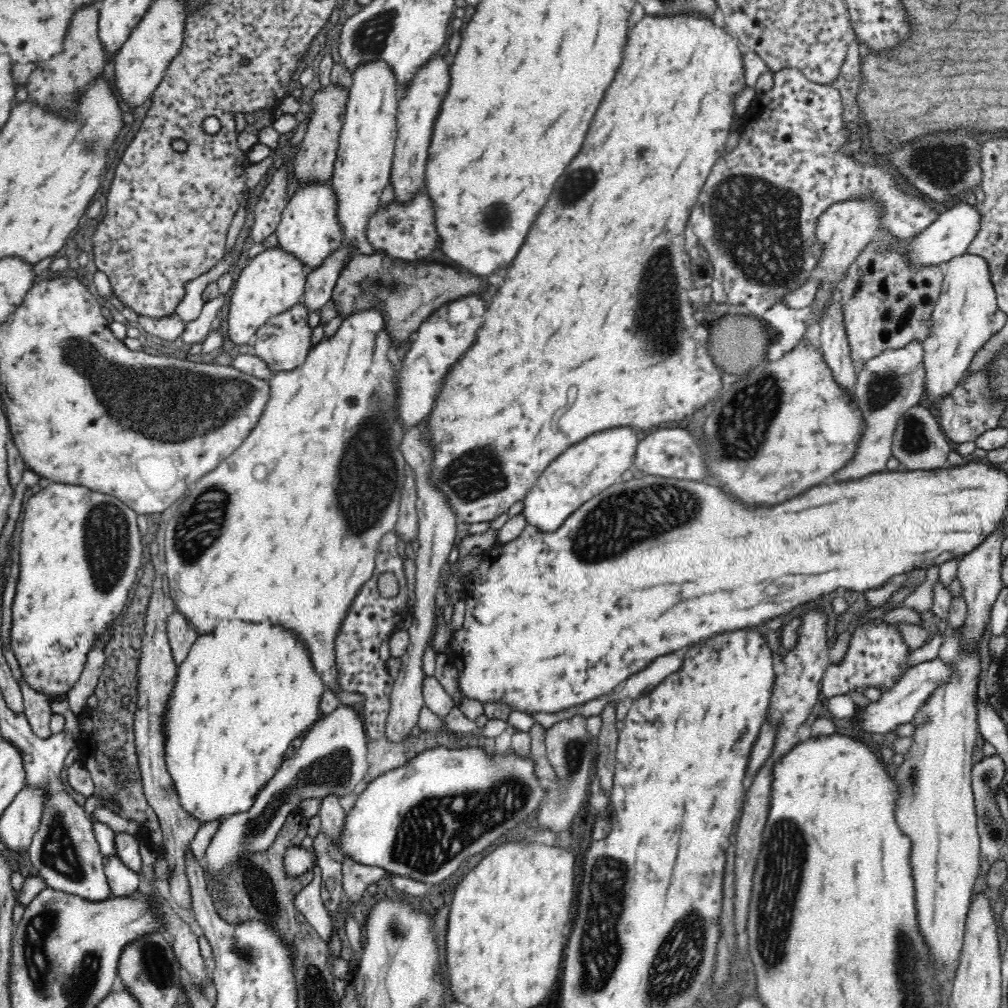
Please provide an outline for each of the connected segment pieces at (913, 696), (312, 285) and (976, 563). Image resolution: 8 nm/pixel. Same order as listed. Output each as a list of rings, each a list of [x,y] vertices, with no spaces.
[[[935,660],[914,665],[908,668],[906,672],[898,678],[898,682],[892,684],[890,688],[882,690],[877,700],[869,700],[864,708],[858,708],[857,712],[852,716],[852,723],[858,726],[862,733],[872,733],[873,735],[890,733],[898,724],[910,723],[912,716],[916,714],[916,711],[920,708],[920,704],[932,694],[932,690],[936,687],[936,684],[938,684],[938,682],[942,684],[942,682],[946,682],[948,678],[950,678],[950,665],[944,665],[944,663]]]
[[[342,244],[340,250],[336,250],[330,258],[326,258],[322,266],[307,273],[304,294],[301,299],[306,311],[320,311],[320,308],[331,300],[338,274],[350,258],[350,248],[348,245]]]
[[[997,530],[988,533],[988,536],[978,546],[974,546],[974,550],[966,552],[962,560],[959,561],[960,566],[957,567],[957,577],[959,578],[960,589],[967,604],[967,617],[964,622],[965,633],[963,634],[967,642],[982,640],[984,628],[986,628],[986,624],[990,620],[990,610],[992,610],[994,601],[997,600],[1004,588],[1000,569],[1002,563],[1000,547],[1004,538],[1004,533]]]

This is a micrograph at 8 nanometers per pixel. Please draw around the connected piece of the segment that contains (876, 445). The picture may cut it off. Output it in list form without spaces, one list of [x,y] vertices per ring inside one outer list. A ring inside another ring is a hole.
[[[910,340],[898,350],[885,350],[882,356],[875,356],[866,362],[858,373],[854,395],[862,413],[864,430],[858,438],[858,450],[854,452],[854,457],[826,483],[844,484],[887,471],[886,464],[892,457],[891,448],[898,421],[907,410],[919,404],[924,394],[923,343]]]

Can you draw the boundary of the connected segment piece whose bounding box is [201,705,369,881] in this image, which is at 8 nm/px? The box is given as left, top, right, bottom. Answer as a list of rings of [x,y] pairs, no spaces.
[[[340,705],[334,712],[316,721],[303,736],[300,748],[292,756],[285,758],[276,774],[258,793],[252,808],[245,813],[226,817],[218,824],[201,859],[207,878],[215,881],[221,877],[228,867],[239,863],[240,854],[245,852],[249,852],[249,854],[261,853],[268,850],[274,844],[280,829],[287,821],[287,816],[294,813],[303,800],[316,798],[320,803],[323,798],[330,795],[336,795],[338,798],[344,797],[358,785],[363,784],[369,772],[367,741],[362,718],[350,705]]]

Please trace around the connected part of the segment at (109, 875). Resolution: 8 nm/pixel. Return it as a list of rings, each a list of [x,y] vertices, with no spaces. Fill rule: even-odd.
[[[118,856],[104,860],[106,880],[112,897],[130,897],[140,890],[139,873],[130,870]]]

